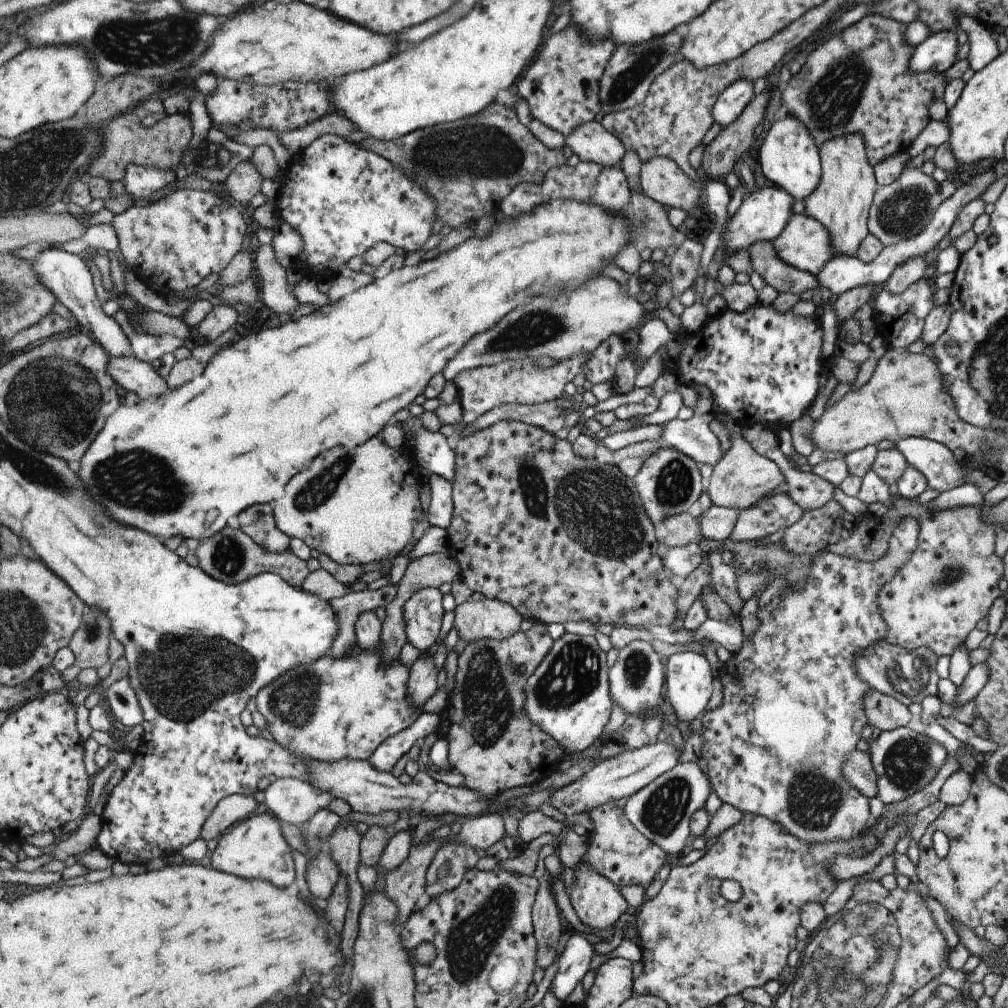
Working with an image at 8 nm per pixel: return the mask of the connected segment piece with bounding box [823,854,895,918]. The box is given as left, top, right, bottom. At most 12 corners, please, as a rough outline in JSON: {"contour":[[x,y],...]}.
{"contour":[[893,854],[883,856],[869,874],[837,882],[823,904],[827,918],[851,900],[861,882],[879,882],[893,872]]}

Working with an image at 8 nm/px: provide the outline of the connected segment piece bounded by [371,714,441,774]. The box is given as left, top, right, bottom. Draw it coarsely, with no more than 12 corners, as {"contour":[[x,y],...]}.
{"contour":[[423,714],[389,738],[371,764],[391,774],[429,734],[441,732],[441,714]]}

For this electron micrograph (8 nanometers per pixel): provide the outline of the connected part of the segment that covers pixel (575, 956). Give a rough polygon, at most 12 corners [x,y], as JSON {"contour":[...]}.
{"contour":[[571,936],[553,976],[557,1000],[573,992],[593,960],[593,944]]}

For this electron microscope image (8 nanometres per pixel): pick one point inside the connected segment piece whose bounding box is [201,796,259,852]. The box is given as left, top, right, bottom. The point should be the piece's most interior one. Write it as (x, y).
(235, 810)

